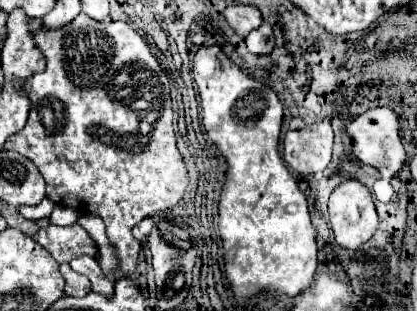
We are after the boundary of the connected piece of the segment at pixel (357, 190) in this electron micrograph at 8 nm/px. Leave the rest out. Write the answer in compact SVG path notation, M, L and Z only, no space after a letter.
M359 180L341 182L329 196L329 220L331 220L331 228L339 246L357 250L361 244L365 244L377 228L377 210L375 210L369 188L361 184Z

